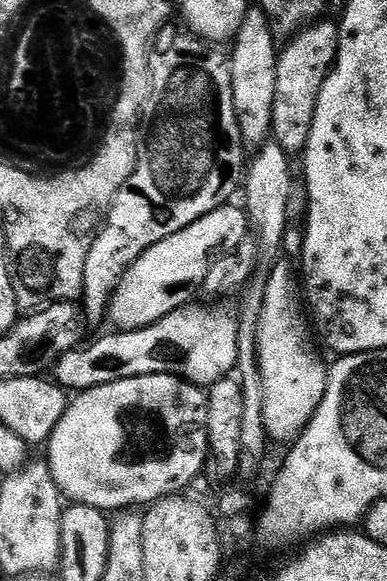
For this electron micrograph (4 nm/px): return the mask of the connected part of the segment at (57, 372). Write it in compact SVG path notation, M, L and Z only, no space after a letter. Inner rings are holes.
M199 303L184 304L148 328L132 332L111 330L87 349L66 352L53 369L54 379L64 389L78 394L97 386L109 386L109 382L153 374L179 376L200 386L212 386L230 377L237 368L239 312L230 312L219 304Z

